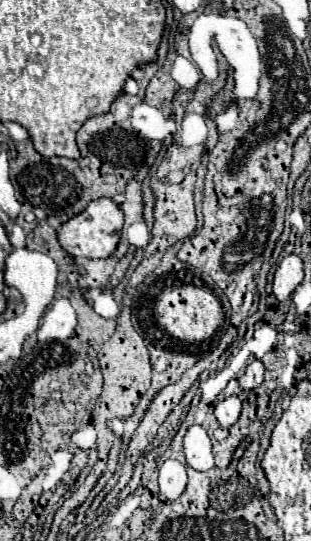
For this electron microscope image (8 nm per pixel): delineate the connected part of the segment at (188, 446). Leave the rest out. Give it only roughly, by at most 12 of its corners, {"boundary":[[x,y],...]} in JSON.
{"boundary":[[201,426],[185,434],[185,458],[195,470],[213,468],[211,438]]}

